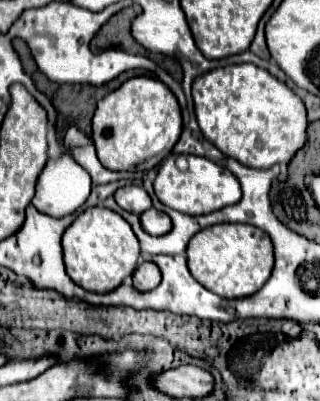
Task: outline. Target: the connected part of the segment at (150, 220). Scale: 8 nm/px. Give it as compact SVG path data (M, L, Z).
M150 208L150 210L142 212L140 214L140 224L146 232L150 232L154 236L160 236L162 232L168 232L172 228L170 218L164 212L158 212L156 208Z

